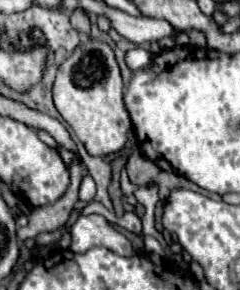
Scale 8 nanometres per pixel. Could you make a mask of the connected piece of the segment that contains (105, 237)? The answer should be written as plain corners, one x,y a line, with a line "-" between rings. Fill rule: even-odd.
87,215
79,217
75,225
71,227
71,251
81,253
89,247
109,247
111,251
117,251
119,255
131,255
133,247
127,237
121,235
103,215

